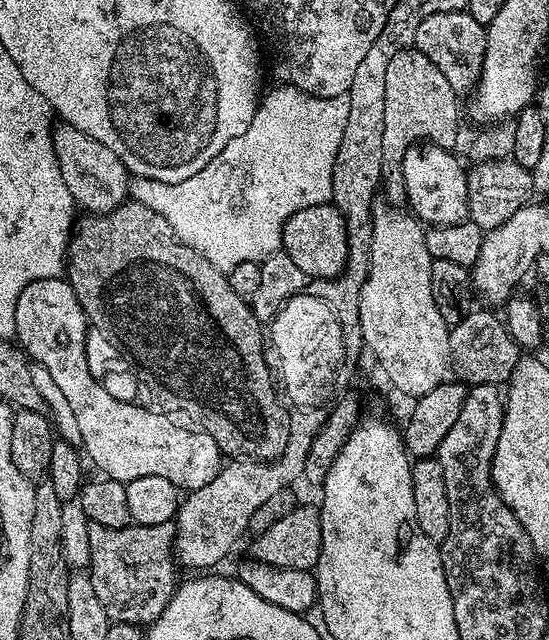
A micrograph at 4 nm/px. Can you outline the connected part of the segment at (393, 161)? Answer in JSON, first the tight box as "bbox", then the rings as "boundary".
{"bbox":[380,50,460,207],"boundary":[[[398,50],[388,62],[388,72],[380,86],[384,95],[384,139],[382,140],[382,184],[385,200],[395,207],[407,204],[402,164],[405,152],[419,143],[453,150],[458,141],[458,101],[460,95],[448,83],[444,71],[420,50]]]}

